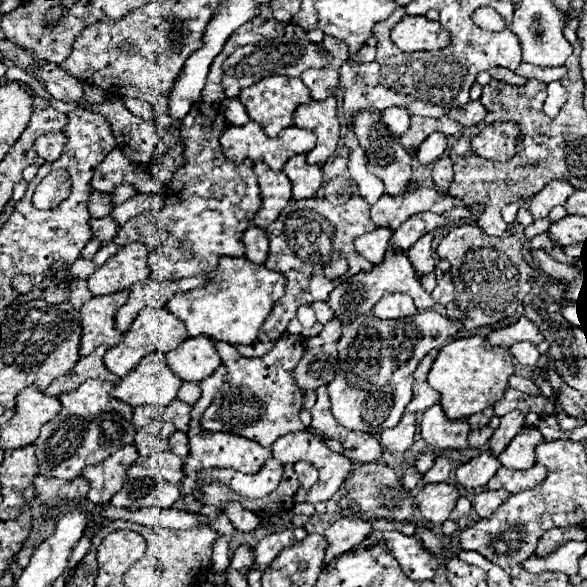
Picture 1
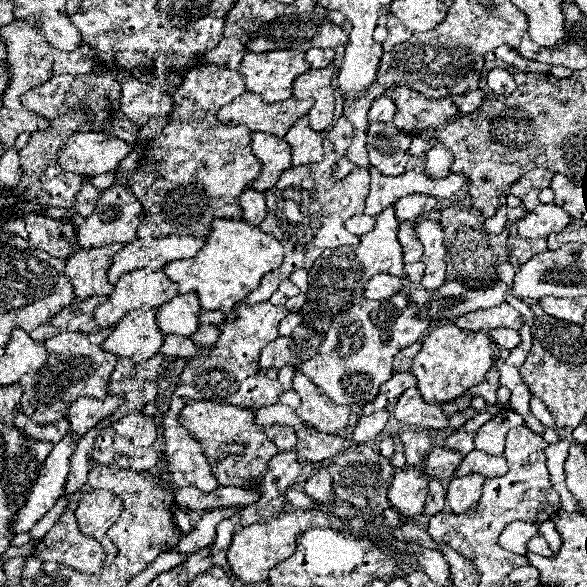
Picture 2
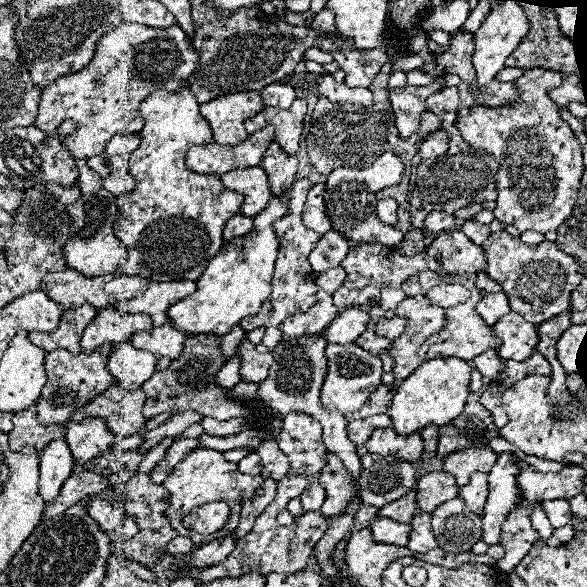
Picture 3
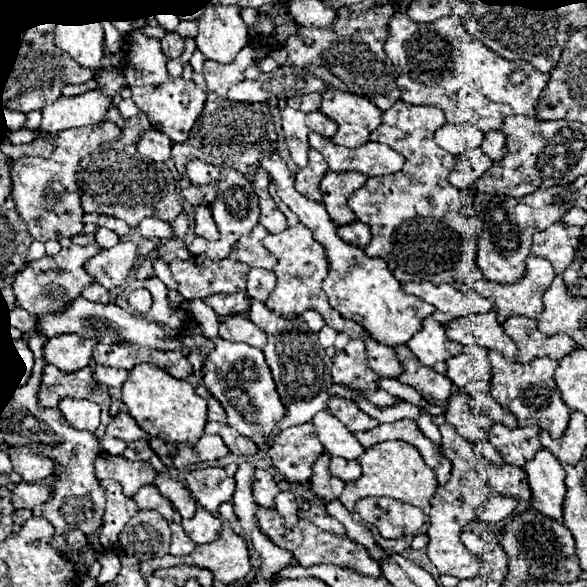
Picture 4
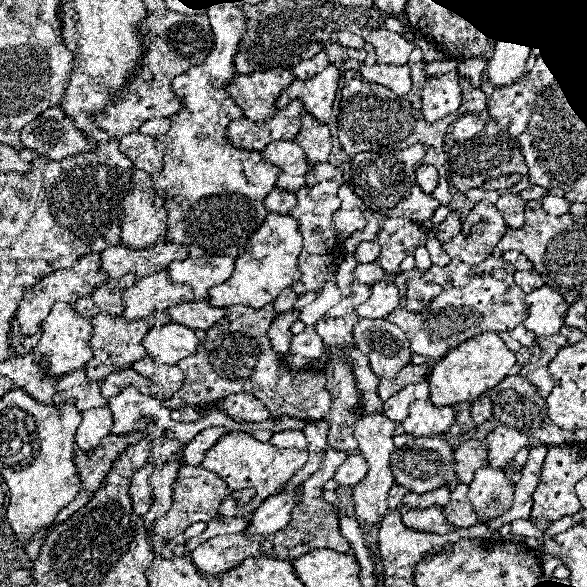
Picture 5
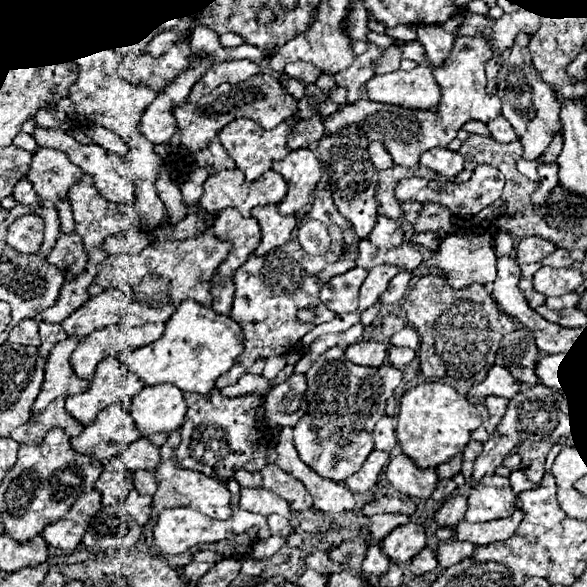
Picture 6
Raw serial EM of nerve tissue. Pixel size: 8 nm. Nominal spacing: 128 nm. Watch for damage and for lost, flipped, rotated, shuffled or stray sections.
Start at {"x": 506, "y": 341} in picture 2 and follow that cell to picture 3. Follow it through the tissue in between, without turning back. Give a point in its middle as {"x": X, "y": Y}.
{"x": 488, "y": 364}

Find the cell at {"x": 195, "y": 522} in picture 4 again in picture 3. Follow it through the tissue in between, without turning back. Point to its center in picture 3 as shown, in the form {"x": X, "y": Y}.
{"x": 384, "y": 531}

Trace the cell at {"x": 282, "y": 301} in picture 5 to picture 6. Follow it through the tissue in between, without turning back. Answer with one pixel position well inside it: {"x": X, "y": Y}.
{"x": 177, "y": 487}

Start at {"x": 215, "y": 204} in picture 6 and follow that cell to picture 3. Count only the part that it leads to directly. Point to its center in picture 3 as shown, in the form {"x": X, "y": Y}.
{"x": 210, "y": 158}

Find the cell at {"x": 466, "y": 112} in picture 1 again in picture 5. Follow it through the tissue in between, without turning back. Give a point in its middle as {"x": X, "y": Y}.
{"x": 472, "y": 125}

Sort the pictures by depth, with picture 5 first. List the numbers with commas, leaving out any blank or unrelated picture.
5, 3, 4, 2, 1, 6

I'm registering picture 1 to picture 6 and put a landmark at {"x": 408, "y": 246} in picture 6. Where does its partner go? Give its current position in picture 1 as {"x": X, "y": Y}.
{"x": 437, "y": 199}

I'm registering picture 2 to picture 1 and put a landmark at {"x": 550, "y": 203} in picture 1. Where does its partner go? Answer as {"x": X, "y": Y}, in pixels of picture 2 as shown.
{"x": 544, "y": 195}

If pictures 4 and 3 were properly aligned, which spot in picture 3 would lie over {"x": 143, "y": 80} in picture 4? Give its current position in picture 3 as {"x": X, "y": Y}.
{"x": 441, "y": 72}

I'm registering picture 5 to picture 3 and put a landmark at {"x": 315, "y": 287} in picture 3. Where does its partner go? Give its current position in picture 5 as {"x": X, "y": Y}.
{"x": 351, "y": 264}

